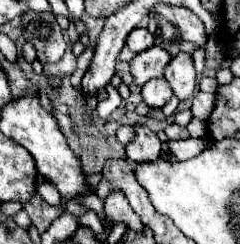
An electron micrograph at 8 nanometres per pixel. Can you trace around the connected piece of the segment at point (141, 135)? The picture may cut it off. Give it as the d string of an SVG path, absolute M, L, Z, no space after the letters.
M133 125L133 129L135 129L135 137L125 147L127 159L135 161L135 163L159 159L161 157L161 141L159 141L159 137L151 129L147 129L143 125Z

